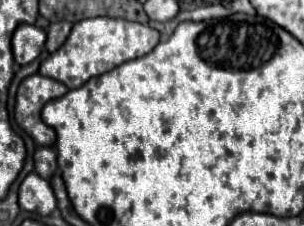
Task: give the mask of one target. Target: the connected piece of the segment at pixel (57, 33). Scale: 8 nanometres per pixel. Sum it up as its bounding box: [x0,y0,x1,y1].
[45,21,73,53]

